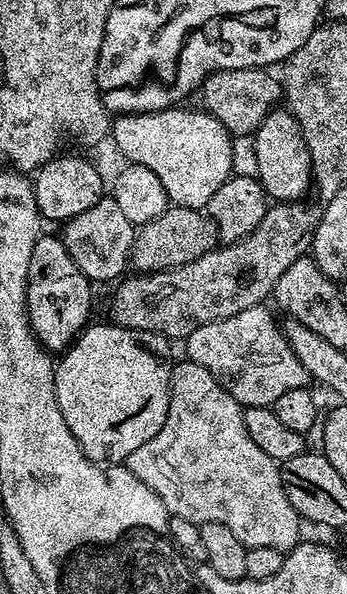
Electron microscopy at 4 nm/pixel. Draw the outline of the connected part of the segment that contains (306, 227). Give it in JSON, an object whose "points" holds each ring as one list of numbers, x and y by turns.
{"points":[[307,201,294,203,276,202,268,206,265,217,244,239,230,245,216,246,215,250,197,257,189,265,174,267,168,271,149,271,131,273,120,278,114,284,115,292,111,295,111,304,107,311,110,322,116,327,128,327,136,333,152,331,155,335,164,335,167,339,185,341,197,329,206,323,222,321,225,317,233,317,237,313,245,313,245,309,266,304,272,298,277,281,293,261,304,258,311,250,311,237,314,235,319,219,323,215,323,207,310,207]]}

